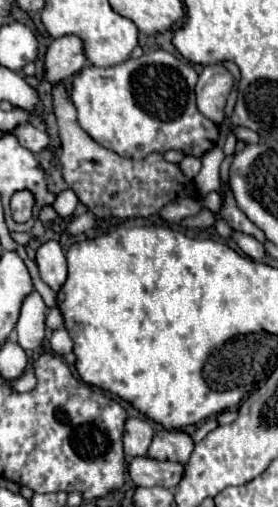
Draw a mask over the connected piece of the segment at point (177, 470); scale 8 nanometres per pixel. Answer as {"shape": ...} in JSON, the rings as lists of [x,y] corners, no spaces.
{"shape":[[[135,457],[129,467],[129,477],[139,487],[165,487],[175,489],[177,481],[181,479],[183,465],[173,461],[157,461],[151,457]]]}

